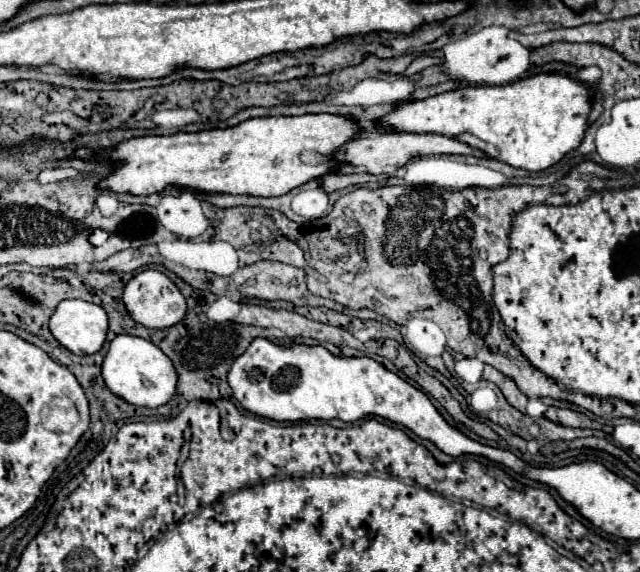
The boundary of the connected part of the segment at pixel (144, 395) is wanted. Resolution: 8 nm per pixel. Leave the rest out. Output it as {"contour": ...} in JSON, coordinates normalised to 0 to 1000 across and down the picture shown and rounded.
{"contour":[[[183,586],[173,596],[158,649],[173,687],[217,712],[252,712],[270,694],[277,680],[277,649],[267,628],[236,596],[211,586]]]}

